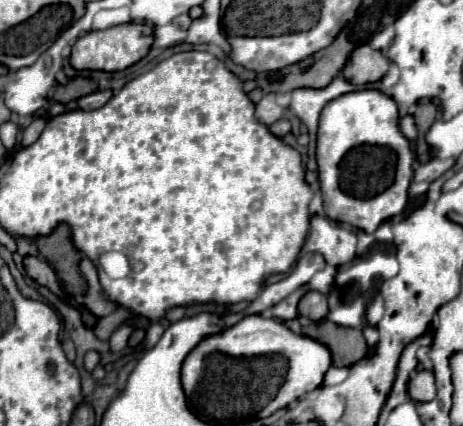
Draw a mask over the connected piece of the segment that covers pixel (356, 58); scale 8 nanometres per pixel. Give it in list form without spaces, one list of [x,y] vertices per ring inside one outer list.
[[[360,45],[350,53],[342,69],[342,75],[346,81],[354,85],[364,85],[364,83],[380,81],[388,71],[388,67],[390,61],[380,51],[372,49],[370,45]]]

